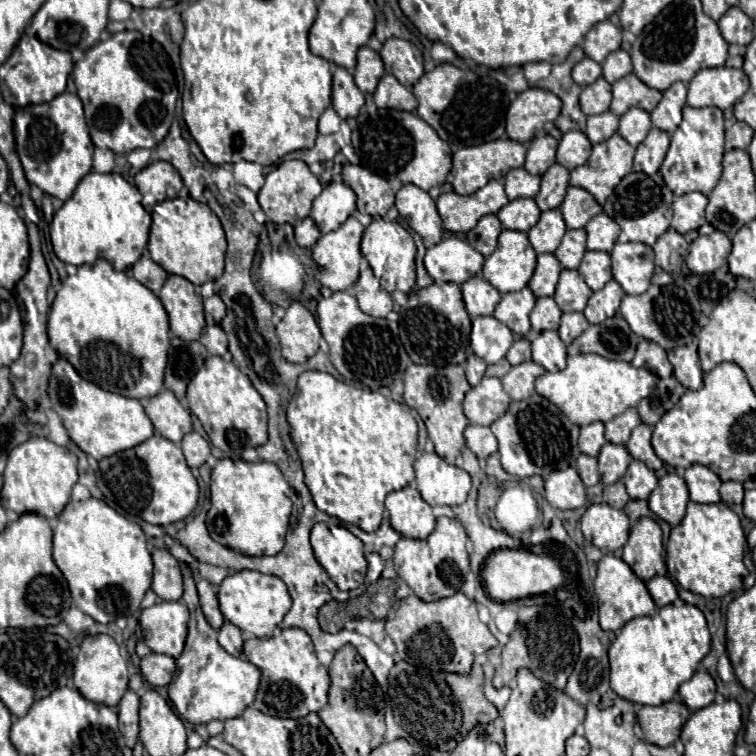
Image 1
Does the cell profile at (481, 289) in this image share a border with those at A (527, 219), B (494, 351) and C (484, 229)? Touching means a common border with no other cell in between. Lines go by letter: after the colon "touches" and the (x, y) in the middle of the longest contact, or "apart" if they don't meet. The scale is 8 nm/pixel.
A: apart
B: touches (481, 315)
C: apart

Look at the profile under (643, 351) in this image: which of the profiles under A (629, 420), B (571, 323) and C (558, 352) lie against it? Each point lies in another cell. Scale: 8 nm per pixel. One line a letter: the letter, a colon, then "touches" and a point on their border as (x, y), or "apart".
A: apart
B: apart
C: apart

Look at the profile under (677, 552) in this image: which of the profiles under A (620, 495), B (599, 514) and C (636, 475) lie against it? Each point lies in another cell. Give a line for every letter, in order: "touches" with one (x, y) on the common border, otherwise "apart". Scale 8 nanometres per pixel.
A: apart
B: apart
C: apart

